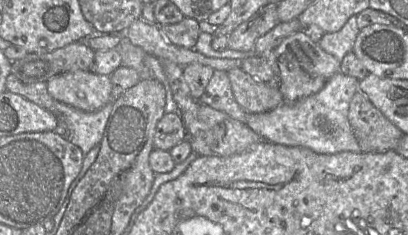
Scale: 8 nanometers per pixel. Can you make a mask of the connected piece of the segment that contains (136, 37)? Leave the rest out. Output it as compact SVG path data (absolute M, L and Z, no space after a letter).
M144 19L135 20L125 31L129 41L148 54L159 59L168 59L181 66L199 63L213 70L229 71L240 68L243 59L208 57L194 49L187 49L170 43L162 34L158 24L150 24Z

